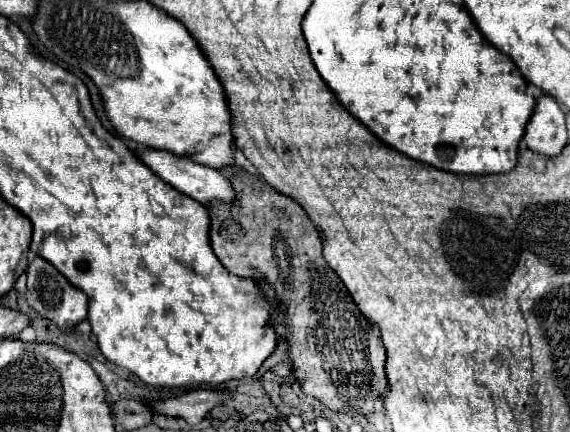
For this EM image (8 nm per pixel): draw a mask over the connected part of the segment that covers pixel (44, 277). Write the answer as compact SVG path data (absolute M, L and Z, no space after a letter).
M36 256L34 262L30 262L28 266L28 292L26 292L26 300L28 304L48 322L56 324L60 328L60 332L72 332L88 314L88 298L84 292L76 290L74 286L70 286L70 282L44 258Z

